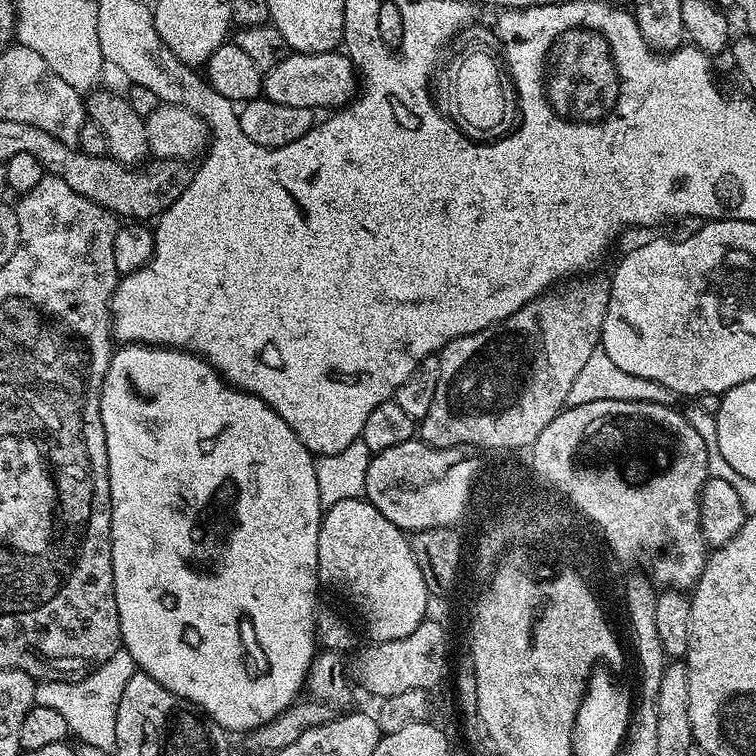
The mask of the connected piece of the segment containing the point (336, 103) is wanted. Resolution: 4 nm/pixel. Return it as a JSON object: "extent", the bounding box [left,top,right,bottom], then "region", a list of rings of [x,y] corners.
{"extent":[262,50,358,110],"region":[[[340,50],[331,52],[292,52],[278,66],[262,76],[262,96],[282,106],[328,108],[339,110],[351,104],[358,95],[358,73],[350,57]]]}

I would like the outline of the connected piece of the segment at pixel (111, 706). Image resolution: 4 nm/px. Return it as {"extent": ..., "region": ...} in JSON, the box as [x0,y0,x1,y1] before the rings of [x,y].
{"extent":[35,651,137,754],"region":[[[126,651],[116,652],[100,668],[81,680],[41,679],[36,686],[35,707],[61,712],[68,723],[69,733],[82,744],[101,748],[105,754],[116,751],[114,722],[118,714],[118,702],[122,702],[122,690],[137,671],[134,658]]]}

